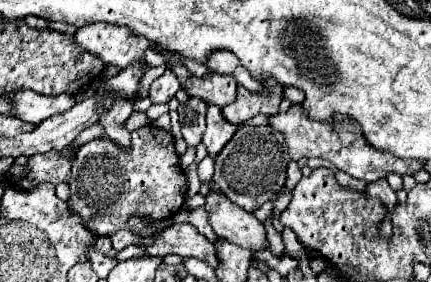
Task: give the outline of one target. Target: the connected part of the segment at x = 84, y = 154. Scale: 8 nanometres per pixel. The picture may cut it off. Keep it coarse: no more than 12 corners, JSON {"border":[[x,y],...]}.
{"border":[[149,124],[73,160],[69,208],[99,236],[169,220],[185,172]]}

